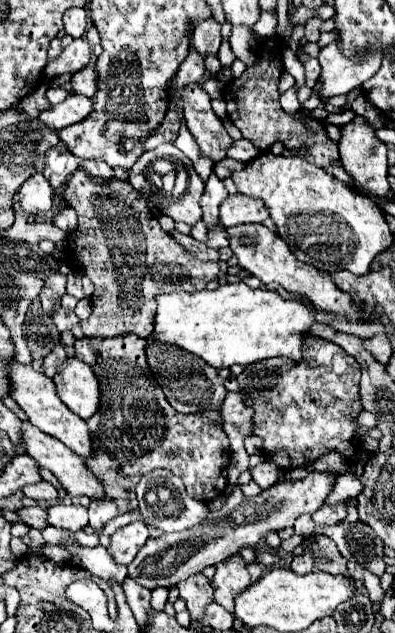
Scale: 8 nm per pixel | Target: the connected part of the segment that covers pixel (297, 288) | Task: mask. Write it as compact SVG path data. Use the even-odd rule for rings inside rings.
M263 223L227 227L227 235L231 237L229 247L235 253L235 257L239 259L239 265L243 269L247 269L249 273L253 273L257 279L261 279L265 285L277 283L291 293L305 295L317 309L325 309L325 311L333 311L337 315L345 315L349 321L365 319L363 315L359 315L359 309L351 303L351 297L347 293L339 291L327 273L323 273L323 271L319 271L307 263L297 261L295 255L289 251L287 243L277 233L267 229Z

